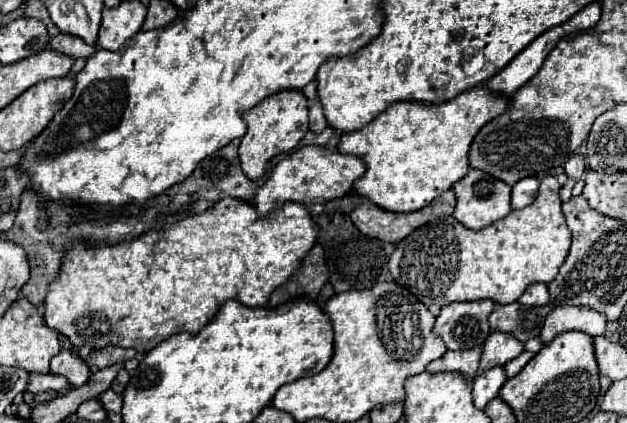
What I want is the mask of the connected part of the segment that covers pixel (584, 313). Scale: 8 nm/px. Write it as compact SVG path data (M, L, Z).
M554 307L546 317L540 339L550 343L564 331L584 331L592 337L606 333L606 317L588 307Z

